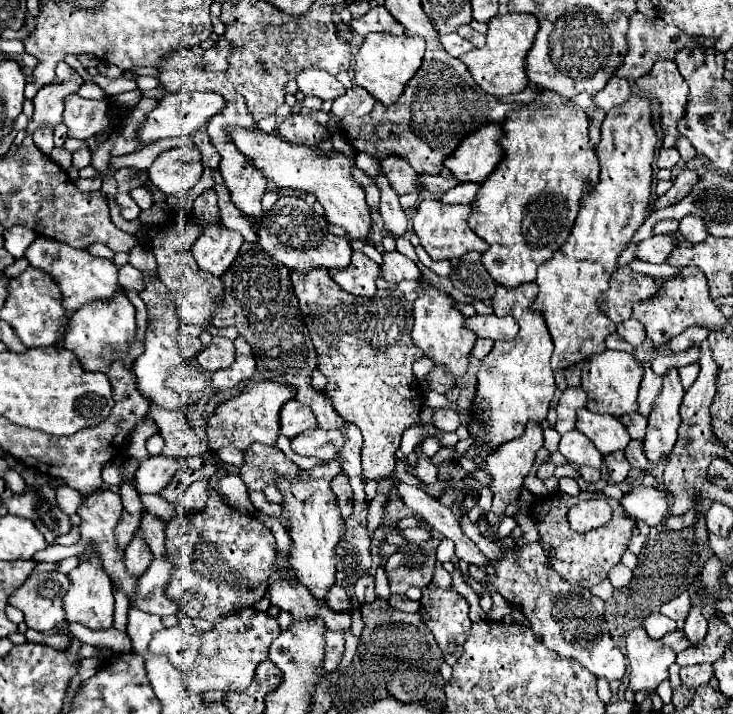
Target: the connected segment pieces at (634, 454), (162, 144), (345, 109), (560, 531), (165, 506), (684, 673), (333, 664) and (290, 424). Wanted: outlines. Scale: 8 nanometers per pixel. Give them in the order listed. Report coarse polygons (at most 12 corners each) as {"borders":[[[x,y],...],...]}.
{"borders":[[[632,440],[626,446],[626,460],[642,472],[648,468],[640,442]],[[186,138],[158,140],[138,152],[111,157],[108,166],[148,170],[158,154],[186,144]],[[358,85],[332,104],[336,116],[364,116],[372,110],[372,96]],[[596,492],[530,504],[548,564],[572,586],[608,578],[634,522],[618,500],[612,520],[584,534],[568,510]],[[140,496],[144,508],[166,522],[176,508],[162,496]],[[712,664],[680,668],[682,682],[698,688],[714,676]],[[324,632],[324,670],[338,668],[344,652],[344,634]],[[288,400],[280,412],[280,432],[294,438],[318,428],[308,406]]]}

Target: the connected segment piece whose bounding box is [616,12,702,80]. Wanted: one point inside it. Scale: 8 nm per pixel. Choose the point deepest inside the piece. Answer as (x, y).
(650, 40)

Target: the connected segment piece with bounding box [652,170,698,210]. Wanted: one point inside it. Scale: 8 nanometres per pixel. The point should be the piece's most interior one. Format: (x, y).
(686, 179)

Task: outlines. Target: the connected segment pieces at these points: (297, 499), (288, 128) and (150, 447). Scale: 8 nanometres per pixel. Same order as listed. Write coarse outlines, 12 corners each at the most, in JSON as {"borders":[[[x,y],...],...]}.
{"borders":[[[340,460],[276,478],[288,566],[316,598],[346,522],[328,486]],[[288,116],[278,126],[292,144],[318,144],[326,128],[312,116]],[[158,433],[146,442],[150,455],[161,454],[164,440]]]}

